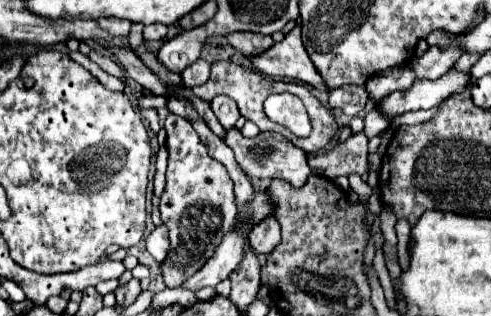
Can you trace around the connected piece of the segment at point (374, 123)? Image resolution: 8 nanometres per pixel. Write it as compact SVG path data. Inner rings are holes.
M372 108L372 110L366 114L364 122L366 122L366 126L364 126L363 131L366 132L366 136L368 136L368 138L372 138L372 136L380 134L382 130L390 128L388 118L386 118L384 114L380 114L380 110L376 110L376 108Z

